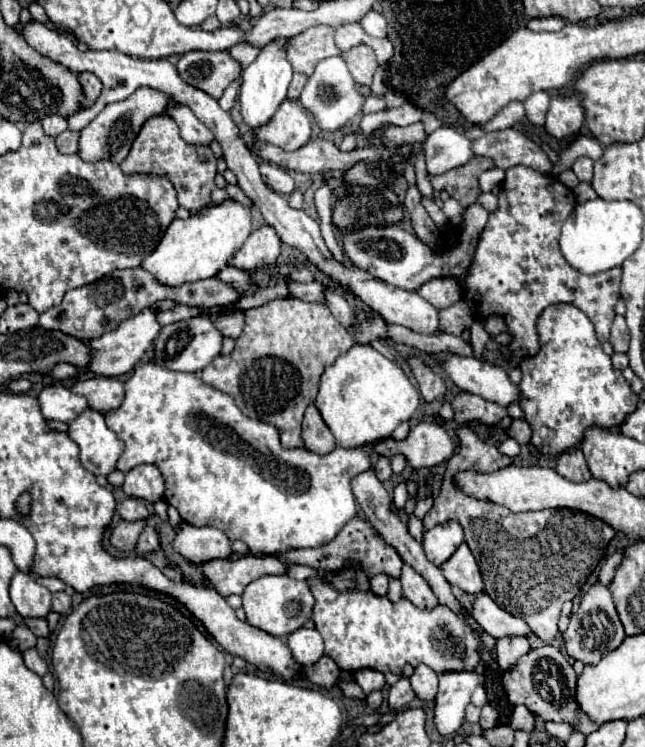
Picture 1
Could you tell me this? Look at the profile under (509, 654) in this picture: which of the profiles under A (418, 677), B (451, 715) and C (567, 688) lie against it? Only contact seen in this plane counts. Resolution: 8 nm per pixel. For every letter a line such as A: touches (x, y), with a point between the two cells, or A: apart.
A: apart
B: apart
C: touches (517, 660)

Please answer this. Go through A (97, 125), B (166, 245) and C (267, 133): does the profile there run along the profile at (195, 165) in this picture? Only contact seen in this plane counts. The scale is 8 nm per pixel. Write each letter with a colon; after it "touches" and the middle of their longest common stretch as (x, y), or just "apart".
A: touches (140, 130)
B: touches (201, 209)
C: apart

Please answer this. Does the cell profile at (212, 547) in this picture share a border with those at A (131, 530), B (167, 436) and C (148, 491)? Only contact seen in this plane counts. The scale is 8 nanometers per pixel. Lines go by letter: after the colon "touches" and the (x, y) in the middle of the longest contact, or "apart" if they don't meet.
A: apart
B: touches (210, 526)
C: apart

